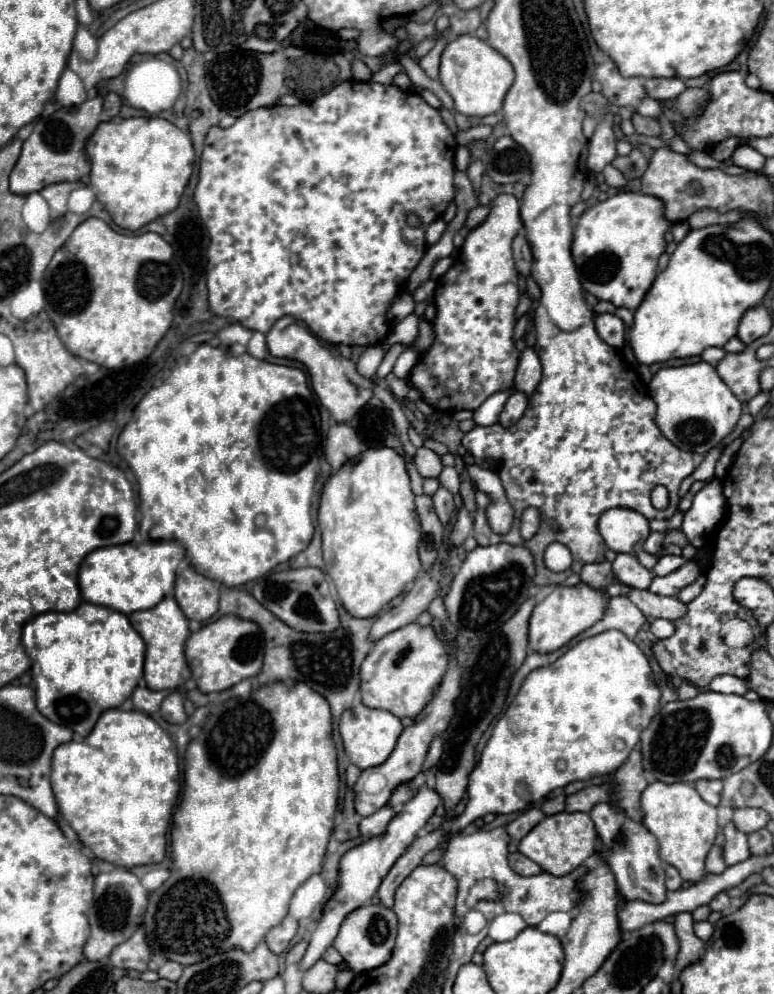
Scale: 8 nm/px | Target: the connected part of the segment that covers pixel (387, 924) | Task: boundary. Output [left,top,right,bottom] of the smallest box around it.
[333,905,397,971]

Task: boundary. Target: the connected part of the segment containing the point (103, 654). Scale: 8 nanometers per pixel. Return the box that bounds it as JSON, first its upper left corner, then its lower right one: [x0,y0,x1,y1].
[23,603,143,737]

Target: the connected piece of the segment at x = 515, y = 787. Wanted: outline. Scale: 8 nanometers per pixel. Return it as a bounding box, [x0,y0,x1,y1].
[446,629,661,834]

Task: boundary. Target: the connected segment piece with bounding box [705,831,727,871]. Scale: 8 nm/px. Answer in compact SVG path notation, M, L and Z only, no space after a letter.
M719 831L715 845L711 847L711 851L707 855L705 871L723 871L723 867L727 867L723 861L723 843L725 843L725 837L723 837L723 831Z

